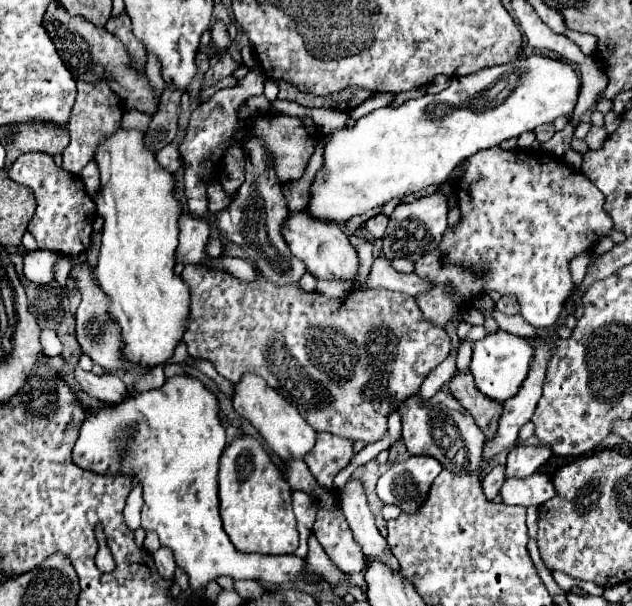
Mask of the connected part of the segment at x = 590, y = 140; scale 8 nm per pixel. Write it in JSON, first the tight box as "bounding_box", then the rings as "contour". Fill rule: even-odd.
{"bounding_box":[585,125,607,151],"contour":[[[595,125],[591,127],[589,135],[585,137],[585,141],[587,141],[587,145],[589,145],[591,151],[597,151],[599,147],[603,147],[605,139],[607,139],[607,131],[605,131],[605,127],[595,127]]]}

